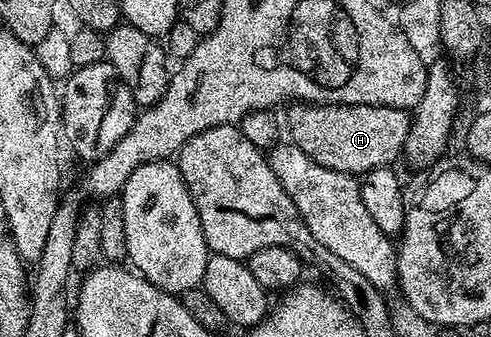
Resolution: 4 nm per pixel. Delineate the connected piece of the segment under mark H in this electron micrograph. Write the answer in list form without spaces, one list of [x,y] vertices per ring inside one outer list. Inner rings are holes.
[[[293,102],[288,105],[289,128],[287,124],[287,136],[292,143],[307,154],[319,166],[327,166],[336,172],[348,172],[350,176],[357,178],[366,172],[376,168],[390,167],[393,159],[400,157],[405,150],[407,134],[409,133],[410,113],[404,108],[388,108],[387,106],[375,106],[374,104],[306,104]]]

